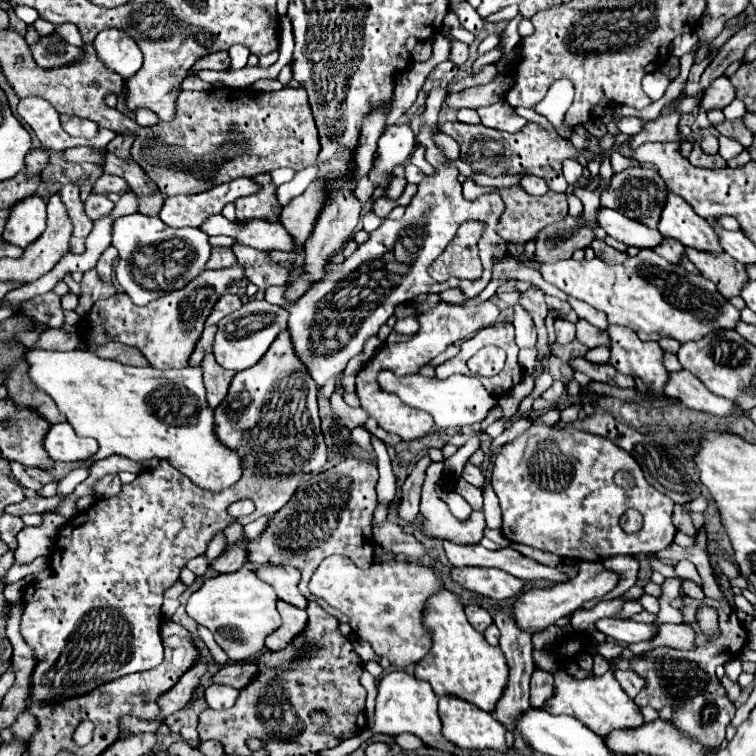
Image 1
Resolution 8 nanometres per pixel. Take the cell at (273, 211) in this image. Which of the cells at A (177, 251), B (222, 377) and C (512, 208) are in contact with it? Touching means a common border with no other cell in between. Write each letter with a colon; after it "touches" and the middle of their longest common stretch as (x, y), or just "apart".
A: apart
B: apart
C: apart

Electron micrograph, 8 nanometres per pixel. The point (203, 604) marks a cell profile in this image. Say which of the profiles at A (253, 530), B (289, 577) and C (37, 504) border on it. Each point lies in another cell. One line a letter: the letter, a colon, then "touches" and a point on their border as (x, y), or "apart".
A: apart
B: touches (265, 582)
C: apart

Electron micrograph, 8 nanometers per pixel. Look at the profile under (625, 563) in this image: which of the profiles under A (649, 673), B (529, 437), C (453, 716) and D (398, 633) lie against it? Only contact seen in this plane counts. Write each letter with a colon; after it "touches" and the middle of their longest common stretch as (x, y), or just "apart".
A: apart
B: touches (619, 555)
C: apart
D: apart

